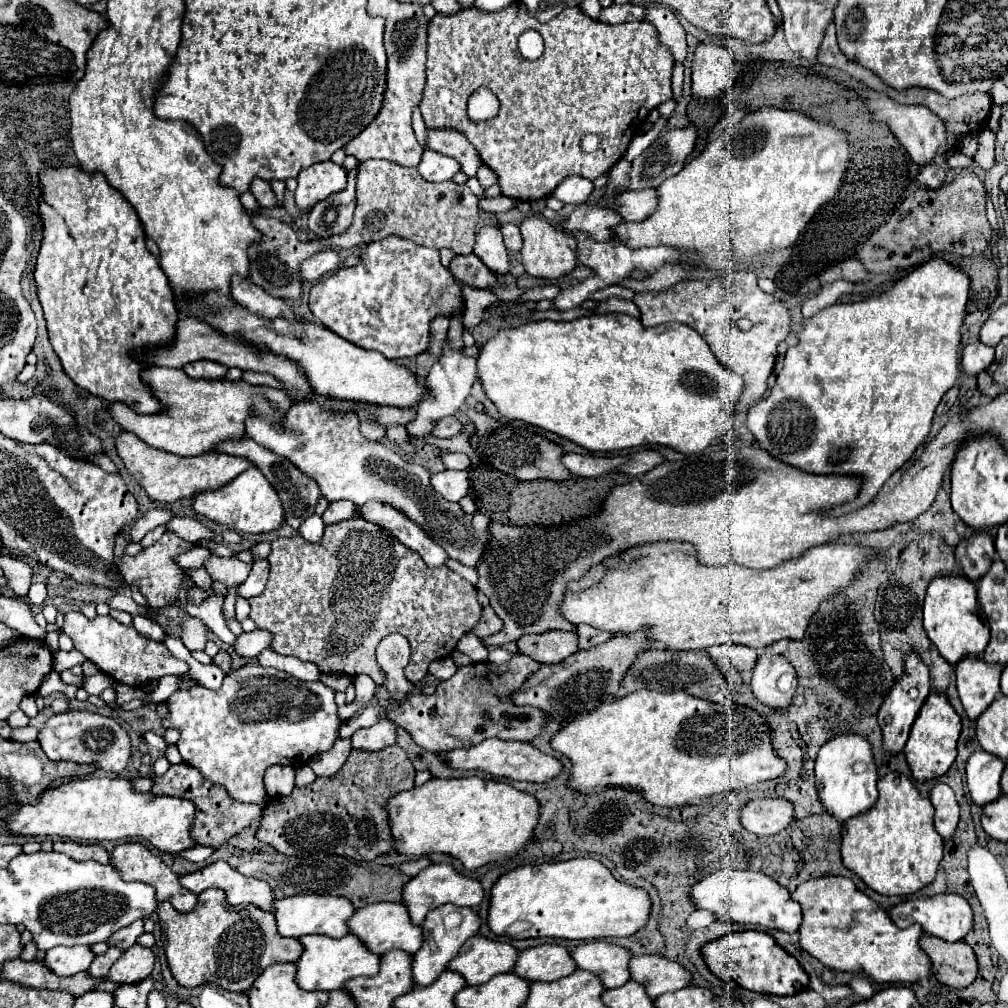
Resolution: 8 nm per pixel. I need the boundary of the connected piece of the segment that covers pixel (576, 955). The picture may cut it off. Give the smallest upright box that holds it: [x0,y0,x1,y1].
[572,942,632,988]

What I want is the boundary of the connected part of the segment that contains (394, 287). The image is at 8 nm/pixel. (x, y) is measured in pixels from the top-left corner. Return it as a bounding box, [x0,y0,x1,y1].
[308,238,462,360]

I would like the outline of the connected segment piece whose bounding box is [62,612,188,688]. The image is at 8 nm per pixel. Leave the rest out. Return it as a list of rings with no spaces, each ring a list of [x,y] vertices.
[[[68,612],[62,632],[68,634],[74,642],[74,648],[82,652],[90,662],[94,662],[102,672],[112,676],[116,682],[128,684],[132,688],[142,686],[152,678],[188,672],[188,664],[172,656],[166,644],[140,636],[132,626],[122,626],[112,616],[96,616],[94,620],[88,620],[82,612]]]

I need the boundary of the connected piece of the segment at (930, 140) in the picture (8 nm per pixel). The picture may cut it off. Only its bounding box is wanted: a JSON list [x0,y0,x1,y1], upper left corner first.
[856,88,948,166]

